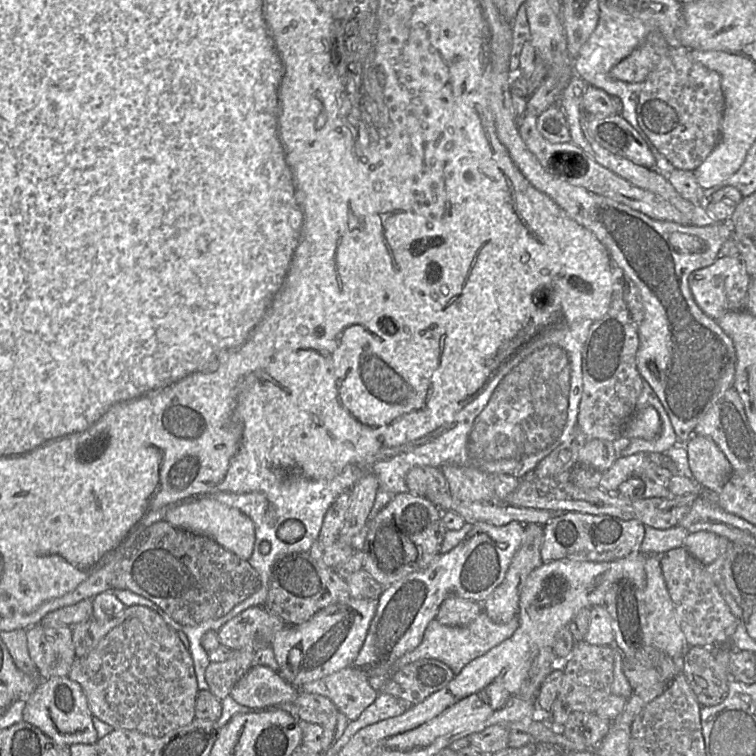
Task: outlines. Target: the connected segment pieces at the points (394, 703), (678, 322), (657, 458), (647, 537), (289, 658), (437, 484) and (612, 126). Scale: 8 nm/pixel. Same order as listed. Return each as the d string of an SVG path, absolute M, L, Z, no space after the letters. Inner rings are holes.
M379 692L375 701L370 704L360 716L350 720L339 740L335 743L337 754L350 738L361 728L372 725L387 718L401 715L408 709L403 709L398 704L398 698Z
M496 56L495 61L491 61L489 105L497 137L524 177L537 190L549 196L570 218L590 230L605 246L614 267L628 275L638 288L643 305L643 316L637 325L639 336L637 368L642 379L651 386L669 416L678 437L677 443L686 444L707 411L734 385L736 351L733 341L721 329L717 320L709 317L700 309L688 284L689 275L693 271L710 266L718 258L722 245L732 237L731 221L697 226L655 220L623 203L595 194L583 187L572 185L552 175L528 149L519 133L519 126L514 119L512 110L512 80L513 74L509 67L509 61L505 61L503 56ZM673 232L698 237L704 242L705 250L695 254L683 254L676 251L669 242L669 237Z
M637 453L631 456L619 456L612 466L603 472L599 488L609 492L618 492L618 487L624 481L635 476L636 468L644 462L663 465L665 453Z
M678 525L668 529L645 526L640 552L645 555L661 556L672 549L684 547L684 541L688 534L689 532L685 528Z
M350 598L318 611L309 620L297 625L286 625L273 637L271 647L278 664L279 675L294 687L320 679L353 665L361 649L378 599Z
M421 466L412 468L406 476L410 493L429 499L429 495L448 492L448 483L441 468Z
M584 112L584 130L604 149L655 169L656 159L648 141L621 114Z

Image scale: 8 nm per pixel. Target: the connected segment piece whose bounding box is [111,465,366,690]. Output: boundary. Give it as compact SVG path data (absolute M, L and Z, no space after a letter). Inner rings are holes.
M348 465L345 467L345 469L343 470L342 473L340 473L338 476L334 477L331 480L311 481L311 480L308 480L307 478L289 478L288 480L284 480L283 483L279 483L279 484L275 484L275 485L271 486L269 488L269 490L265 491L265 492L252 492L252 493L246 493L246 494L234 494L234 493L230 493L230 492L222 492L222 493L216 493L213 495L202 495L202 496L211 496L211 497L217 499L219 502L221 502L225 505L239 509L242 513L244 513L245 515L247 515L248 517L251 518L251 520L254 523L254 527L255 527L255 543L254 543L254 547L253 547L253 553L252 553L250 559L248 559L248 561L251 564L251 566L258 572L260 580L261 580L261 586L257 590L257 592L252 594L250 597L248 597L247 599L245 599L241 603L234 606L227 614L225 614L224 616L222 616L220 618L209 619L207 621L204 621L204 622L202 622L198 625L194 625L194 626L181 625L181 624L177 623L176 621L174 621L170 616L168 616L156 604L154 604L150 600L148 600L148 599L138 595L138 594L135 594L135 593L128 591L128 590L113 589L111 591L126 607L133 606L133 605L140 605L140 606L147 607L147 608L155 611L156 613L158 613L167 625L169 625L170 627L172 627L176 631L181 630L185 633L185 635L188 639L188 642L189 642L189 653L190 653L192 660L193 660L194 672L195 672L195 676L196 676L198 690L208 690L209 686L205 680L205 670L206 670L207 666L209 665L210 660L208 657L208 653L203 649L203 647L201 645L202 636L209 630L217 632L227 621L229 621L233 617L237 616L238 614L240 614L245 609L247 609L251 606L262 606L262 605L264 605L266 602L267 596L268 596L269 579L271 576L273 565L279 559L283 558L286 555L300 553L300 552L309 552L311 547L314 545L314 543L318 542L318 538L319 538L319 534L320 534L320 531L321 531L321 528L323 525L324 517L325 517L328 509L330 508L330 506L334 503L336 498L341 493L343 493L345 491L351 491L352 488L355 486L355 484L358 482L358 480L361 479L365 474L366 474L366 471L364 469L362 469L362 467ZM292 519L298 520L304 525L305 535L296 542L286 543L286 542L283 542L282 540L280 540L277 532L278 532L278 528L280 527L280 525L282 525L285 521L292 520ZM263 541L267 541L268 543L270 543L270 546L271 546L271 549L267 554L262 554L260 552L260 544Z

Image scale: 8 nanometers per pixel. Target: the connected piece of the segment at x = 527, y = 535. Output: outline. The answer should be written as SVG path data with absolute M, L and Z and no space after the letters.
M525 524L522 543L515 553L503 582L484 600L483 610L497 624L517 616L520 594L529 574L540 567L543 526Z

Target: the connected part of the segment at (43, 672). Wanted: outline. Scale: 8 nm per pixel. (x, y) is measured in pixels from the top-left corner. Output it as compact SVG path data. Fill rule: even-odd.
M40 624L26 629L27 647L38 677L68 677L76 657L69 626L43 627Z

